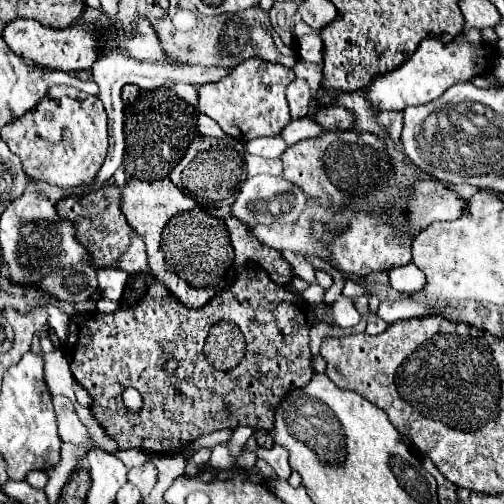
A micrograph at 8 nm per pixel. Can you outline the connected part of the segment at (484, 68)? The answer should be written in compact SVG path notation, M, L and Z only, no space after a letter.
M458 36L454 42L450 44L442 44L440 40L428 38L424 42L420 42L418 50L412 54L410 60L406 60L400 68L376 76L368 90L366 90L366 98L372 104L372 108L376 112L402 112L408 106L420 106L426 102L432 102L434 98L442 96L450 86L458 84L458 82L466 82L476 74L484 74L490 72L494 68L494 62L498 58L498 50L490 44L468 44L462 40L462 36Z

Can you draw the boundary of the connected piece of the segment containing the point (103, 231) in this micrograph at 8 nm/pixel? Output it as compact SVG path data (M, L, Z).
M104 184L100 190L94 190L84 196L70 196L60 202L56 202L56 210L62 218L72 222L76 230L76 240L88 250L90 262L94 268L104 268L104 266L116 266L120 264L122 256L130 248L130 238L132 238L132 228L128 226L124 214L120 212L120 190L116 186Z

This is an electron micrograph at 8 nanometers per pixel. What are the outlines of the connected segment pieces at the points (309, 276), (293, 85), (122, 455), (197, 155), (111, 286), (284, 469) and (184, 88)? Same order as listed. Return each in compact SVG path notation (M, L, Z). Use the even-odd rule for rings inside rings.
M284 250L282 254L290 262L290 266L294 268L296 276L300 276L308 284L316 284L316 276L314 276L316 270L310 266L310 262L302 254L296 254L296 252L290 252L290 250Z
M296 78L294 82L290 82L288 88L286 88L286 98L288 98L288 104L290 104L292 120L304 118L310 112L312 94L310 94L310 90L308 90L308 86L306 86L304 80Z
M120 450L120 452L116 452L116 456L118 456L128 468L140 466L140 464L144 464L144 462L148 460L148 456L146 456L144 452L140 452L140 450Z
M196 136L176 168L170 172L170 180L176 184L178 190L184 190L184 194L194 194L198 200L208 194L208 206L224 206L224 202L232 204L244 180L244 152L244 144L236 138L218 140Z
M104 268L98 270L98 288L102 298L118 302L124 294L124 288L128 284L128 272L124 270L116 270L116 268Z
M272 446L270 450L266 450L266 448L256 448L254 450L254 454L258 456L258 458L262 458L262 460L266 460L272 468L274 468L274 472L278 474L278 478L280 480L288 480L290 478L290 466L288 466L288 452L282 448L282 446Z
M174 84L172 92L176 92L182 100L186 100L192 106L198 106L198 90L190 84Z

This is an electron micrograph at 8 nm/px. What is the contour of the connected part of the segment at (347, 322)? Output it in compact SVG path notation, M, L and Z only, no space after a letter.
M340 296L332 306L332 316L334 316L334 322L342 328L348 328L348 326L356 326L360 322L360 314L358 310L354 308L354 302L346 296Z

